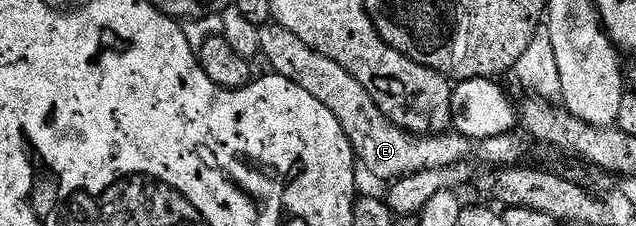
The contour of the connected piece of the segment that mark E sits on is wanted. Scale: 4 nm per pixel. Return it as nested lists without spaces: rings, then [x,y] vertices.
[[[266,25],[261,28],[260,54],[263,53],[269,58],[269,63],[274,72],[299,85],[299,89],[307,89],[315,101],[327,105],[335,117],[339,117],[339,125],[343,125],[343,131],[352,143],[354,154],[360,166],[373,177],[383,181],[392,182],[394,179],[401,179],[415,172],[430,171],[431,169],[445,168],[447,165],[457,164],[468,160],[472,140],[466,135],[446,133],[443,135],[413,135],[405,131],[399,125],[395,125],[382,113],[379,105],[331,57],[323,57],[323,53],[315,53],[311,45],[303,45],[295,33],[276,25]]]

